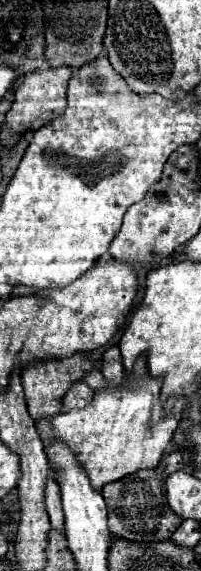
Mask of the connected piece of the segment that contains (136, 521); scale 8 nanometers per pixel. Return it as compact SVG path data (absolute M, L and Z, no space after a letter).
M171 450L161 458L161 464L151 470L141 470L123 480L111 482L103 488L103 498L109 510L111 534L129 542L161 542L169 540L171 534L183 524L183 520L169 508L165 496L165 480L171 472L185 468L179 450Z

